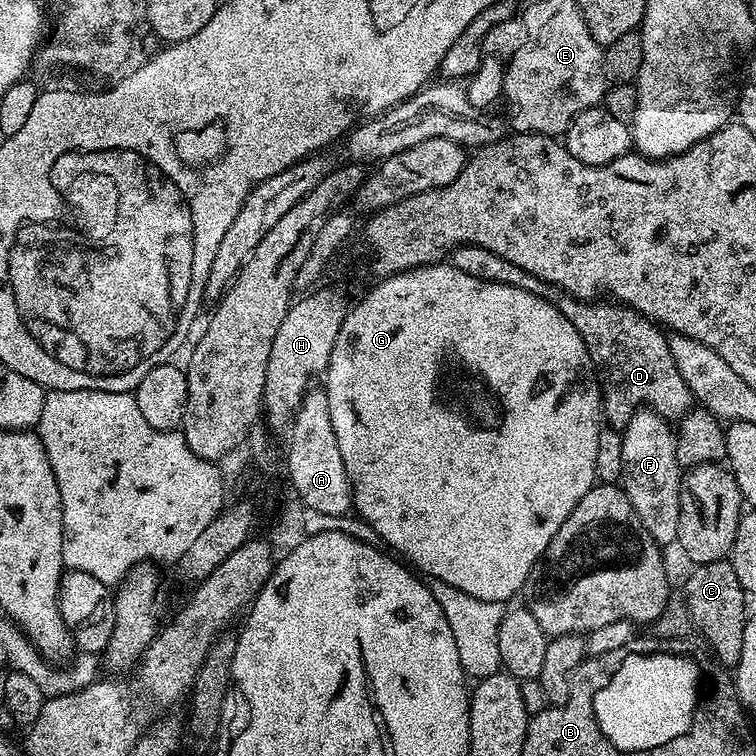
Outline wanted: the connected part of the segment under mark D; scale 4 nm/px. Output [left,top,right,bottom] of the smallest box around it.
[450,244,694,430]

